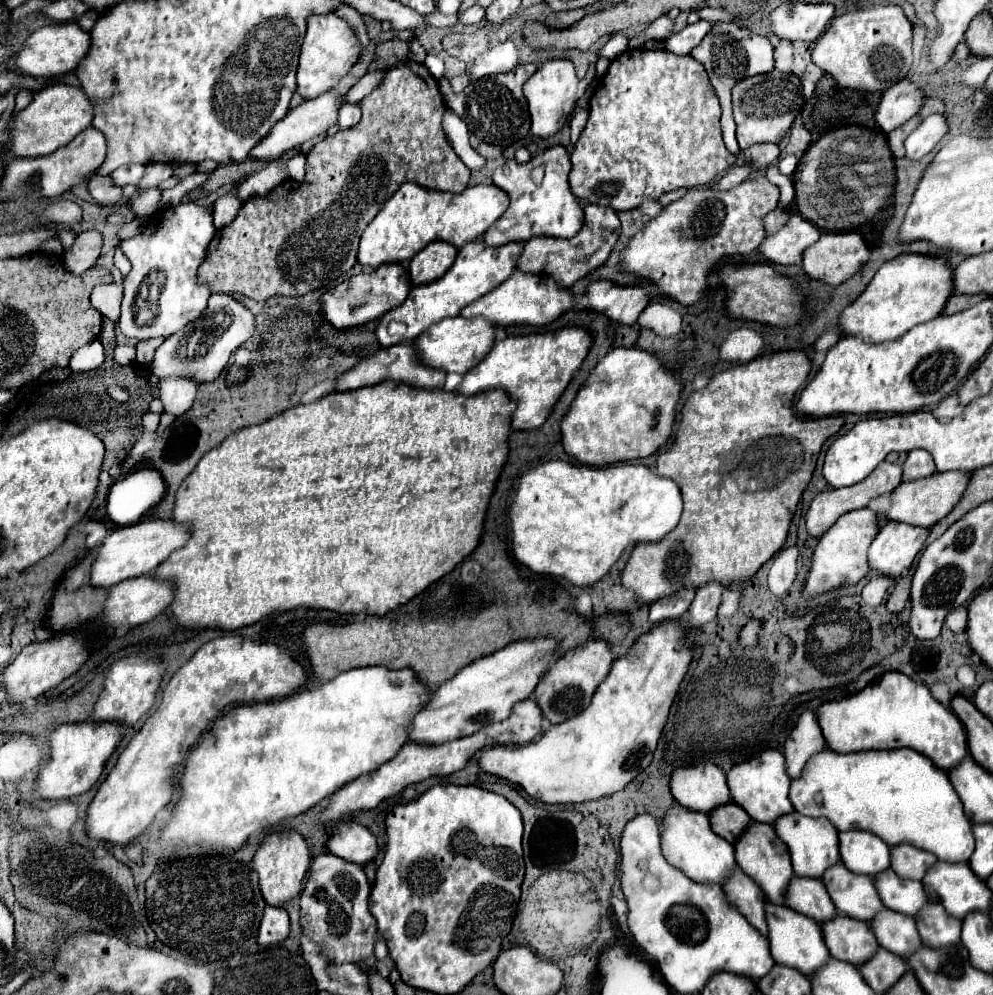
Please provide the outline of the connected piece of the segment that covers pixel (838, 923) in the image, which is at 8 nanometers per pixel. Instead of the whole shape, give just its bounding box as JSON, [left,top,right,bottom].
[822,915,878,965]

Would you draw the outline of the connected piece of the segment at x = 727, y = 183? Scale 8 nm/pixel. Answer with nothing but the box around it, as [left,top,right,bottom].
[716,165,754,189]

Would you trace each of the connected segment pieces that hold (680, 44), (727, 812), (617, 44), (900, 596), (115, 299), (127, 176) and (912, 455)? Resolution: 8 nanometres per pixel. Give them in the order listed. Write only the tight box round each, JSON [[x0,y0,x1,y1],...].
[[666,21,712,55],[710,803,750,843],[600,35,628,59],[886,571,912,613],[92,280,123,321],[112,165,146,187],[902,449,936,481]]

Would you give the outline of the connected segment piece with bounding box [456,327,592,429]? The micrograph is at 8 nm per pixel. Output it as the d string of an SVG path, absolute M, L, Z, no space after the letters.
M564 327L530 335L508 335L502 341L496 341L486 359L464 375L464 381L456 387L456 391L474 395L478 391L500 387L518 403L512 415L512 429L536 429L544 425L552 413L562 391L586 359L590 347L592 335L580 327Z

